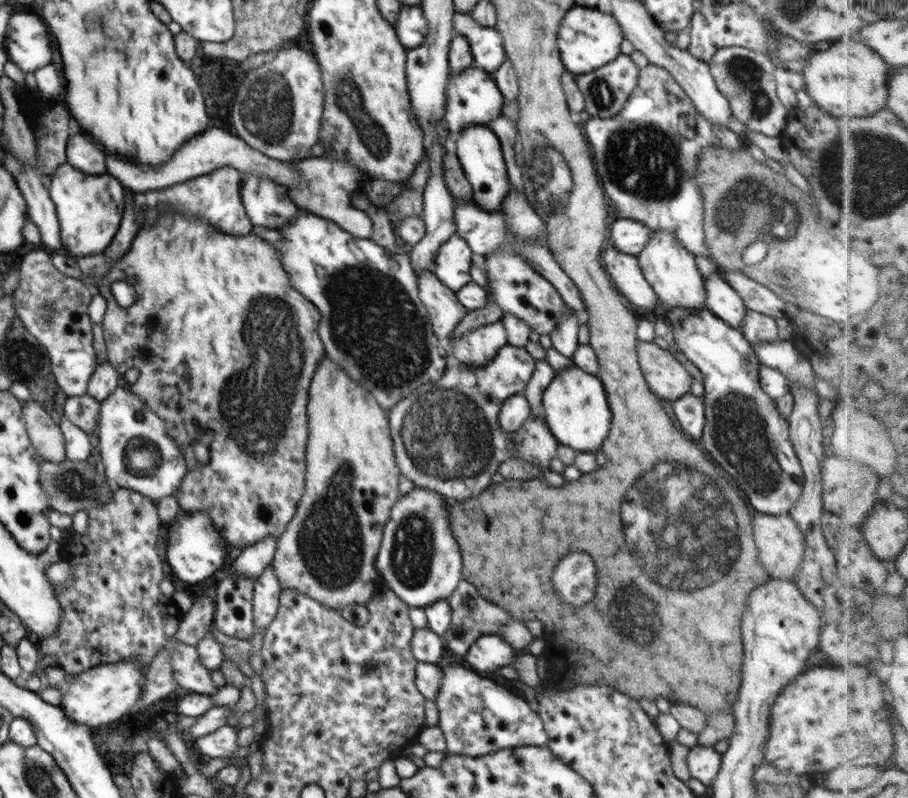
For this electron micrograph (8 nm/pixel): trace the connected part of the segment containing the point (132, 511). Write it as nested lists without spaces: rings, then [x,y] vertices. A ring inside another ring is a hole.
[[[115,488],[112,500],[106,504],[96,506],[89,510],[89,519],[87,522],[88,528],[79,535],[73,528],[70,528],[70,534],[61,543],[61,560],[71,564],[73,570],[73,581],[68,585],[53,585],[54,594],[60,603],[62,608],[62,618],[60,618],[60,626],[58,630],[54,632],[54,635],[50,635],[50,638],[46,640],[34,640],[38,646],[41,657],[50,656],[54,657],[57,661],[57,665],[63,667],[63,669],[70,675],[76,676],[82,671],[99,665],[110,665],[121,661],[128,661],[128,659],[138,659],[142,663],[143,668],[150,667],[154,656],[158,655],[158,652],[162,651],[162,647],[166,647],[166,640],[170,639],[171,635],[174,635],[178,631],[179,620],[182,620],[182,610],[178,610],[178,606],[174,603],[174,598],[167,597],[162,594],[160,590],[160,583],[164,580],[164,568],[166,563],[160,559],[160,554],[156,550],[156,544],[158,544],[158,538],[160,538],[160,525],[161,520],[157,513],[156,502],[152,501],[150,497],[143,494],[131,491],[130,489]]]

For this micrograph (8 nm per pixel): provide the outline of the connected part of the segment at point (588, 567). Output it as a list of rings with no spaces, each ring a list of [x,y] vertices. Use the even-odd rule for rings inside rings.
[[[572,552],[558,562],[552,582],[564,602],[588,604],[596,594],[597,566],[588,554]]]

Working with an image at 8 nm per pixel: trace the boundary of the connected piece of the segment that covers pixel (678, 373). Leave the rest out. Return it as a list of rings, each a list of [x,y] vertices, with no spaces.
[[[639,341],[637,344],[637,357],[650,390],[660,399],[675,401],[691,389],[693,378],[690,372],[674,357],[671,350],[662,349],[654,342]]]

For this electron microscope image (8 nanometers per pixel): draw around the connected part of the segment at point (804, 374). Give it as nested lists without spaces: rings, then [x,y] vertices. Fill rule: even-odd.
[[[790,340],[758,343],[753,349],[760,366],[779,370],[789,380],[789,385],[797,384],[816,391],[811,362]]]

